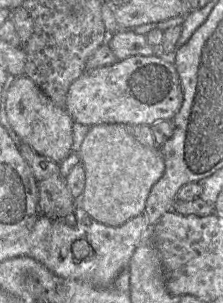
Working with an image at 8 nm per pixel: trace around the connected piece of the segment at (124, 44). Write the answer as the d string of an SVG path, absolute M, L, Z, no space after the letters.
M120 29L114 34L109 34L105 43L108 44L118 60L134 55L161 54L161 45L160 47L150 45L145 35L137 34L131 29Z

